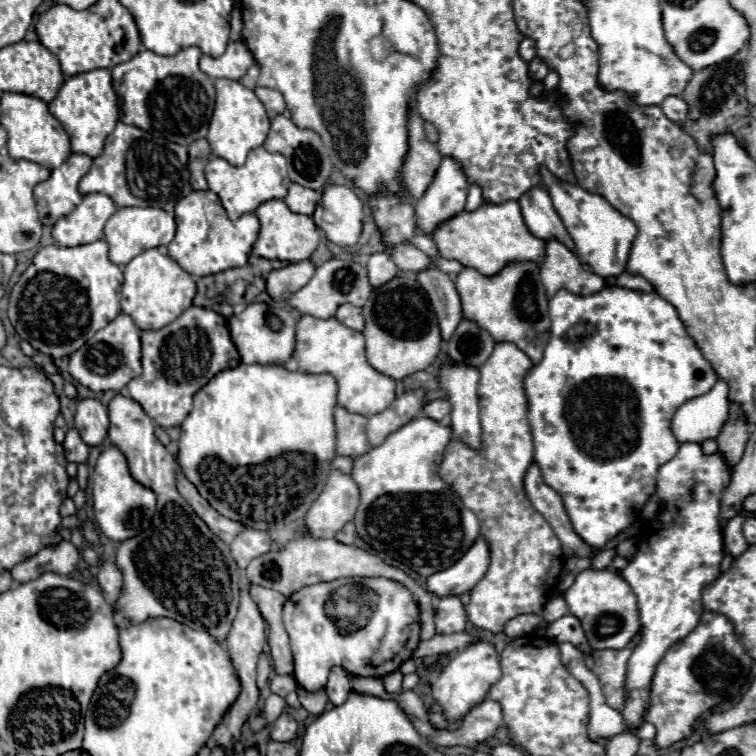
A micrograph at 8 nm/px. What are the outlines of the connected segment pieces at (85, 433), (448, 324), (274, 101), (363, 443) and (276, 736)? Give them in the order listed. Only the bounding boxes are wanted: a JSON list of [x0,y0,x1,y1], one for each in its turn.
[[75,398,109,446],[417,268,463,340],[255,88,285,120],[335,406,371,458],[271,712,297,742]]

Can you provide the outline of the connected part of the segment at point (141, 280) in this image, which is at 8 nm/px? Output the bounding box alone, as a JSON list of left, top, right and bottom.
[121,248,195,330]

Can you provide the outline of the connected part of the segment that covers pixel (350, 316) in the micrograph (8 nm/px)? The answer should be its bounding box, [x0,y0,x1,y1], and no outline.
[335,304,365,330]

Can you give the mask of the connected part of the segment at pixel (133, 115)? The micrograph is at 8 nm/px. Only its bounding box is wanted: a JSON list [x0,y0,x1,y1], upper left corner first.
[111,48,215,146]

